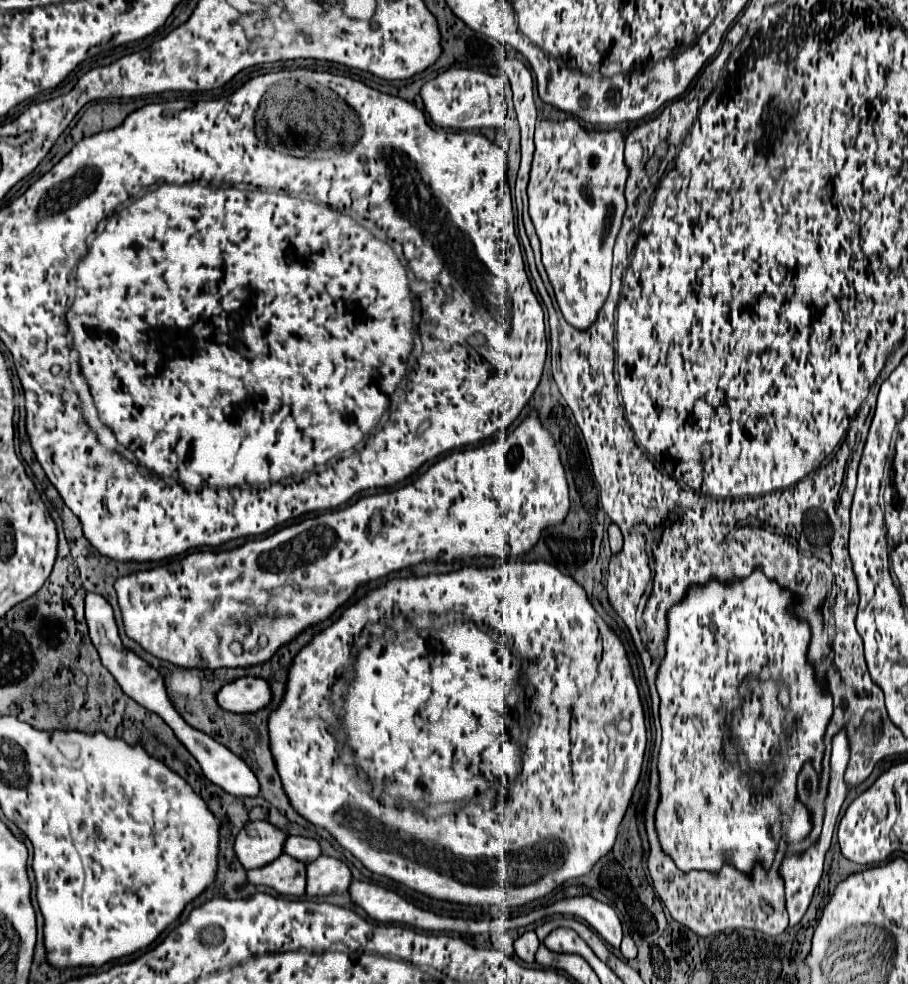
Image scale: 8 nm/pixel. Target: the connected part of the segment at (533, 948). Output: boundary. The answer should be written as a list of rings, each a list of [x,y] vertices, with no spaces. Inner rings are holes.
[[[525,932],[515,940],[515,954],[527,964],[535,964],[535,952],[539,950],[539,944],[541,942],[535,932]]]

